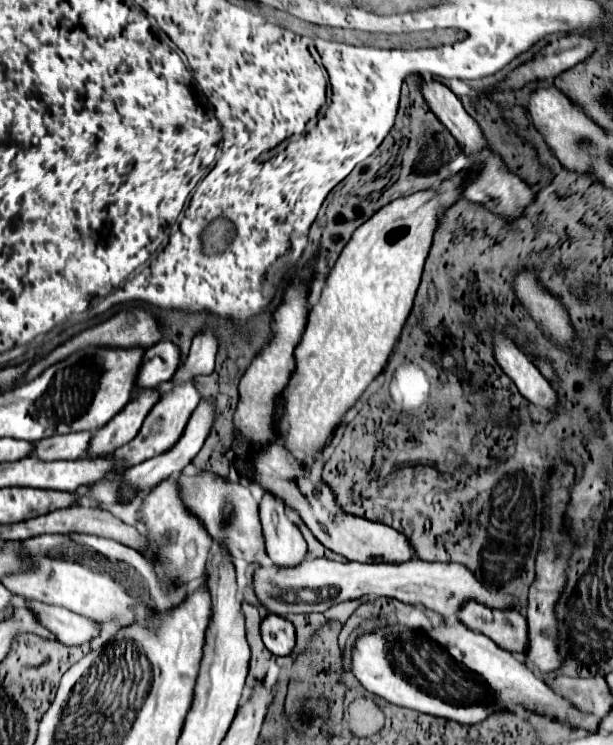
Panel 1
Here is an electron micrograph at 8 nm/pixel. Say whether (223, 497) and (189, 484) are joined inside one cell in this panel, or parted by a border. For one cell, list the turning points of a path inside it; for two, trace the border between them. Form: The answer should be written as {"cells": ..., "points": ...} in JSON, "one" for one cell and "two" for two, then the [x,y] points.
{"cells":"one","points":[[207,491]]}

